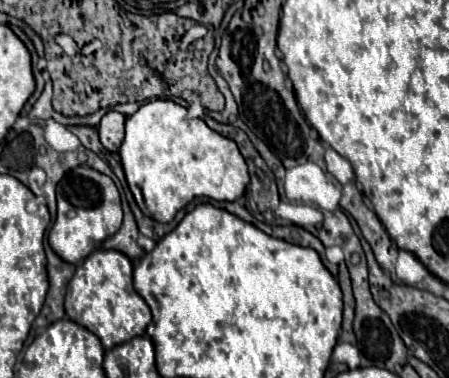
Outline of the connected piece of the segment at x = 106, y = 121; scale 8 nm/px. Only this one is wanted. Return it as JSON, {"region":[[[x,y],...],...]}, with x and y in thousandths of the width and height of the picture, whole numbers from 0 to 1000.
{"region":[[[245,291],[227,307],[218,349],[223,349],[223,376],[241,402],[263,402],[276,365],[276,317],[281,307],[258,291]]]}

